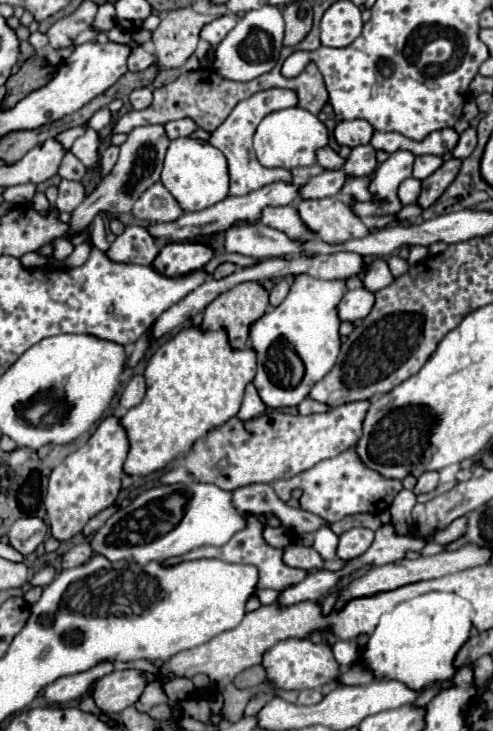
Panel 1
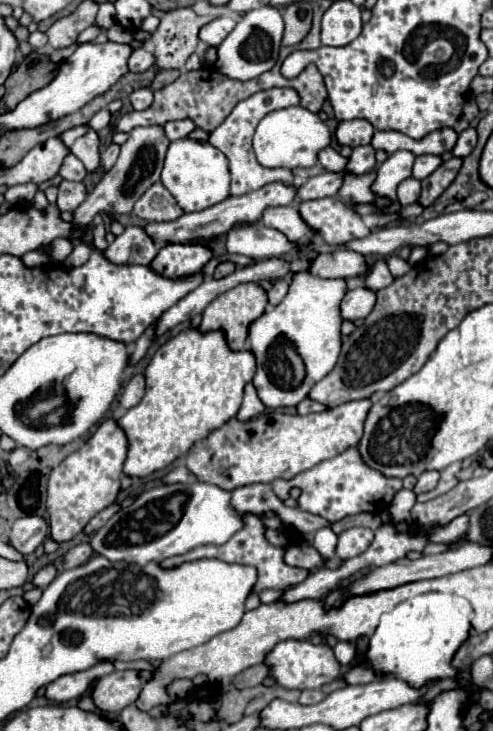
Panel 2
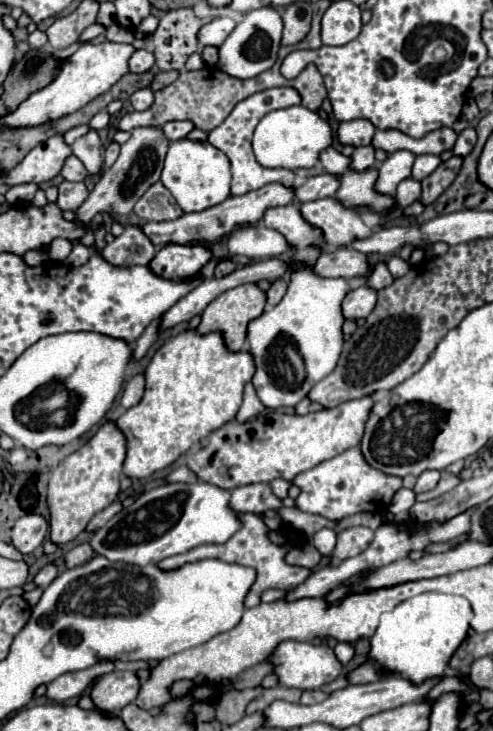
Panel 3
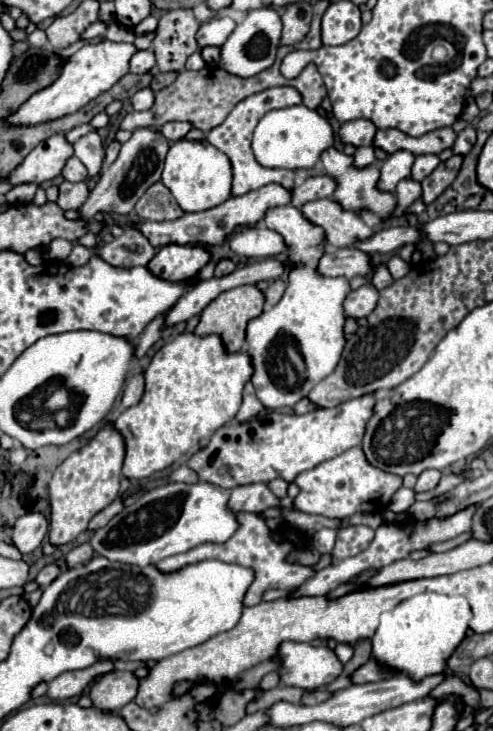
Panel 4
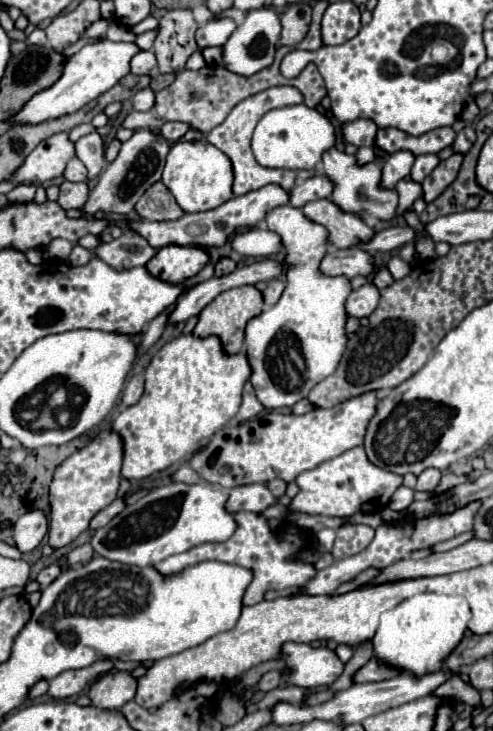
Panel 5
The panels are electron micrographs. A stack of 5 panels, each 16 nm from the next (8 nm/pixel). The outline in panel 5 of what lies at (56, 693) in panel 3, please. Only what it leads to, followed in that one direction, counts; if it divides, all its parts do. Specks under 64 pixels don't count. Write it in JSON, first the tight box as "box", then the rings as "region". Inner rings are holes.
{"box":[48,660,114,700],"region":[[[100,660],[88,668],[80,668],[80,670],[68,670],[62,672],[60,676],[56,676],[50,682],[48,688],[48,696],[52,700],[66,700],[70,696],[78,696],[86,684],[90,684],[96,676],[102,676],[106,672],[110,672],[114,668],[114,664],[110,660]]]}

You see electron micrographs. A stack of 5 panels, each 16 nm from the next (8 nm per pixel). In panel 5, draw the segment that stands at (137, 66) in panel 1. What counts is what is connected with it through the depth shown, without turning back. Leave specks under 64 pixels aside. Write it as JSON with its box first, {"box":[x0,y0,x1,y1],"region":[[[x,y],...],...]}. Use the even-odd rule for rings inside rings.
{"box":[130,50,156,74],"region":[[[152,50],[138,52],[130,62],[132,74],[152,74],[156,70],[156,56]]]}

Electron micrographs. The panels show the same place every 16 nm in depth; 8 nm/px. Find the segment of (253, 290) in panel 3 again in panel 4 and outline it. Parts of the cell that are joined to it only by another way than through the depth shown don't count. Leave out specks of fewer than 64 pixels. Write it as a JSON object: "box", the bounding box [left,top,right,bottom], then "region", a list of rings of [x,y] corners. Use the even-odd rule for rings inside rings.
{"box":[194,284,266,352],"region":[[[246,284],[246,286],[238,286],[238,288],[232,288],[232,290],[226,290],[204,308],[204,312],[200,314],[200,324],[196,326],[194,332],[200,334],[200,336],[216,332],[216,334],[222,336],[224,346],[230,352],[240,352],[244,348],[244,342],[246,342],[246,326],[248,326],[248,322],[252,318],[262,314],[264,302],[266,302],[264,292],[258,290],[254,284]]]}

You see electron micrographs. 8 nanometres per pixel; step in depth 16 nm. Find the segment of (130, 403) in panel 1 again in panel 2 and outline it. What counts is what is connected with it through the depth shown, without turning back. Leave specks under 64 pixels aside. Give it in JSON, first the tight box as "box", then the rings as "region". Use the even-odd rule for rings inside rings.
{"box":[120,374,146,408],"region":[[[136,374],[130,378],[130,382],[126,384],[122,396],[120,396],[120,404],[124,408],[132,408],[136,404],[140,404],[140,400],[144,398],[144,392],[146,392],[146,386],[144,386],[144,376],[142,374]]]}

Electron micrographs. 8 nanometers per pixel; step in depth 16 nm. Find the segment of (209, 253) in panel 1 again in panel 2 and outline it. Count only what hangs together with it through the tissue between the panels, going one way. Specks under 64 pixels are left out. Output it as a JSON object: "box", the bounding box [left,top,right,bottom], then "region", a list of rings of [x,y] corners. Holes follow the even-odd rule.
{"box":[150,244,212,278],"region":[[[166,244],[160,248],[156,260],[150,266],[162,276],[180,278],[202,270],[210,258],[212,250],[204,244]]]}

